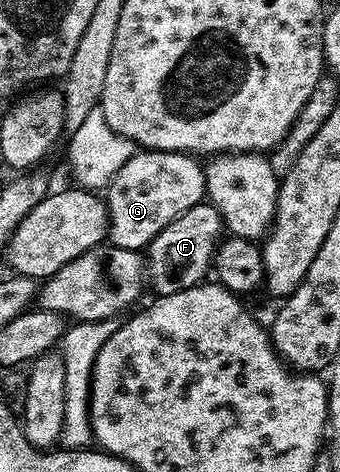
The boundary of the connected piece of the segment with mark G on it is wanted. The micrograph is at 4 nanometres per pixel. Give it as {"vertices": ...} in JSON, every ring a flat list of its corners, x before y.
{"vertices":[[159,149,135,151,104,189,110,216,109,244,125,249,145,250,172,219,184,215,188,207,203,204,206,181,203,164,189,153,169,153]]}

